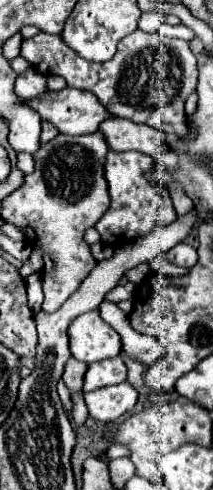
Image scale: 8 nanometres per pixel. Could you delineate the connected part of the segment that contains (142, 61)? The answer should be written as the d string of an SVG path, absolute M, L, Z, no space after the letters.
M135 30L119 42L111 60L97 64L79 58L67 48L59 34L39 32L37 36L23 40L21 56L41 74L59 74L67 80L67 86L93 92L111 116L149 124L173 138L183 138L189 132L185 100L197 86L197 70L195 56L185 40L169 40L163 34Z

